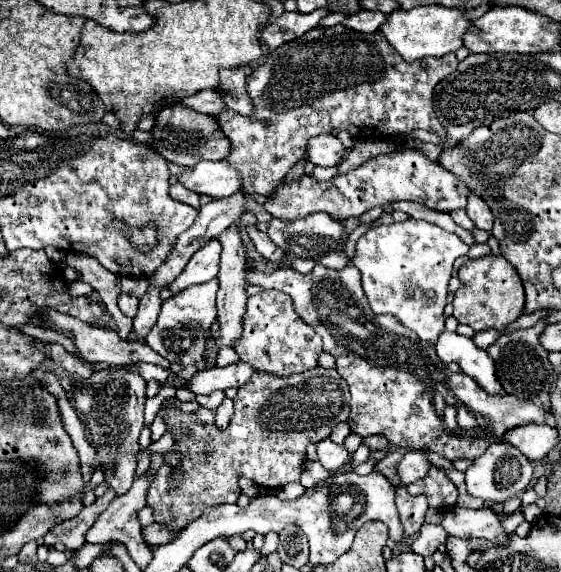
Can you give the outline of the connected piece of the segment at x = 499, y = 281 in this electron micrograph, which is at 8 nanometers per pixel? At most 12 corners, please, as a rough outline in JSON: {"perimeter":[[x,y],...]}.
{"perimeter":[[502,255],[466,261],[454,319],[504,331],[524,287]]}

